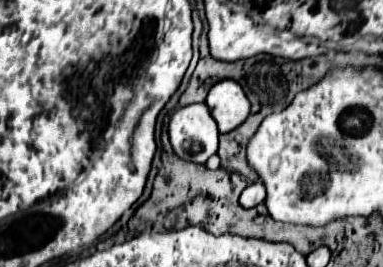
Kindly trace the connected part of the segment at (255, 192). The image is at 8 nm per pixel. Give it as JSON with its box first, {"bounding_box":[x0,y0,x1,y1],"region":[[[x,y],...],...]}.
{"bounding_box":[239,182,265,208],"region":[[[255,182],[255,184],[249,184],[243,192],[241,192],[241,198],[239,198],[239,204],[243,208],[255,208],[257,204],[261,204],[265,200],[265,186],[261,186],[261,182]]]}

